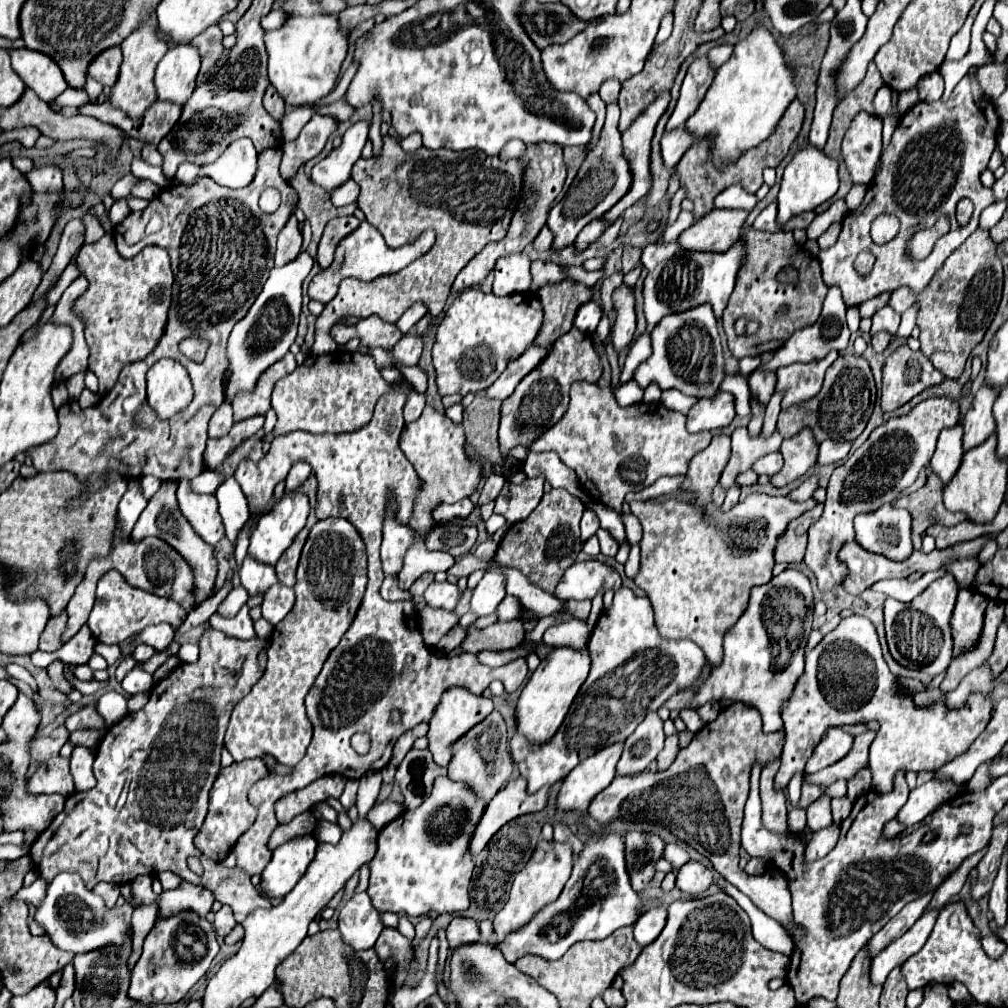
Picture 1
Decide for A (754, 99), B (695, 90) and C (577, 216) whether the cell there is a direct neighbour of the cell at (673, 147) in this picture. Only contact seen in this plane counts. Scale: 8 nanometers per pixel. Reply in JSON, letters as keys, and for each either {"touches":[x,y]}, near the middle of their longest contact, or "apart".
{"A":{"touches":[690,131]},"B":{"touches":[675,128]},"C":"apart"}

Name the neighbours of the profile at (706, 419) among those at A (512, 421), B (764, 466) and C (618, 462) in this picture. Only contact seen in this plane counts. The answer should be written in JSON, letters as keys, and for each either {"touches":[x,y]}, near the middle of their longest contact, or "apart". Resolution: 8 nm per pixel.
{"A":"apart","B":"apart","C":{"touches":[691,432]}}

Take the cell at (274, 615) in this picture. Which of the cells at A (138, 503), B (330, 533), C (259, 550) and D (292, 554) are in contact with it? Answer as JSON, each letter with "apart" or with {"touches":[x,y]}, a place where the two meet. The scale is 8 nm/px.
{"A":"apart","B":{"touches":[290,609]},"C":"apart","D":{"touches":[285,584]}}

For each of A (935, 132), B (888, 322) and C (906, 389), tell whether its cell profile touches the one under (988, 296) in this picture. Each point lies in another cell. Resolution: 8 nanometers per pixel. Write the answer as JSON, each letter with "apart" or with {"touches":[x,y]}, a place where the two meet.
{"A":{"touches":[936,271]},"B":{"touches":[893,309]},"C":{"touches":[932,364]}}

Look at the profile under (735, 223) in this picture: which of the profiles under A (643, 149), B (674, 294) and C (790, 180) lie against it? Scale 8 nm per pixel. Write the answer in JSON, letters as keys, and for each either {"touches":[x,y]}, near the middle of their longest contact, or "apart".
{"A":"apart","B":{"touches":[703,250]},"C":"apart"}

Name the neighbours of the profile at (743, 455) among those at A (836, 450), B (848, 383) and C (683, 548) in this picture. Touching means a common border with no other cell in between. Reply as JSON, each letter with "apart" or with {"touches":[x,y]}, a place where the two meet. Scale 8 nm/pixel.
{"A":"apart","B":{"touches":[780,433]},"C":{"touches":[727,460]}}

